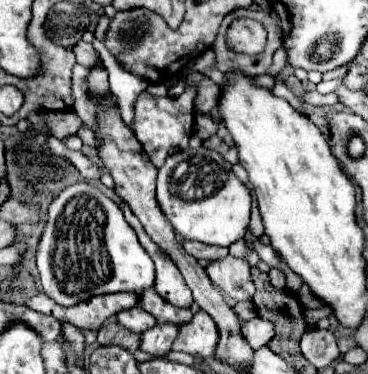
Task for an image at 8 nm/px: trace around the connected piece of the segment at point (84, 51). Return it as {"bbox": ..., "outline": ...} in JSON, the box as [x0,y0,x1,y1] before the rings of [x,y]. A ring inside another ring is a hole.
{"bbox":[74,40,102,68],"outline":[[[84,40],[78,42],[78,46],[74,46],[74,54],[78,58],[78,64],[82,64],[86,68],[96,68],[96,66],[102,64],[102,60],[100,60],[98,52],[94,50],[94,46],[84,42]]]}

